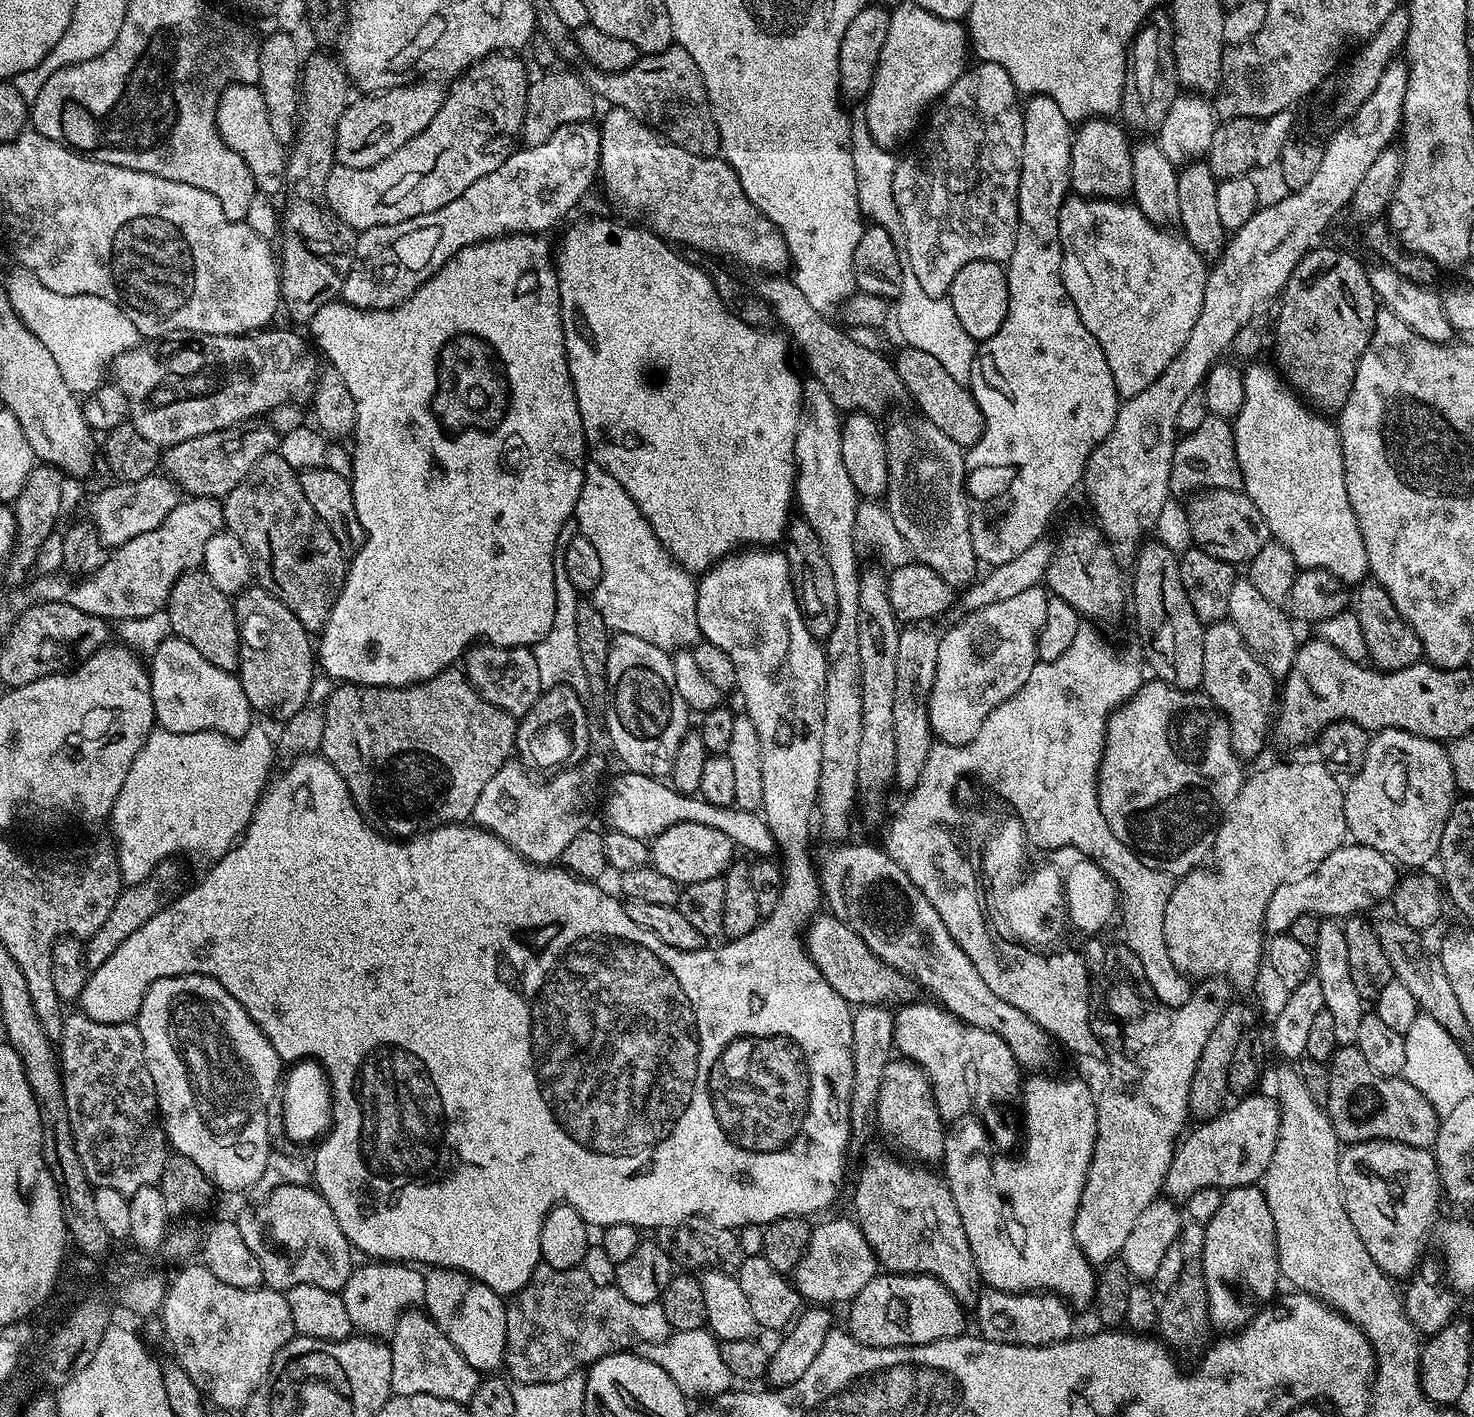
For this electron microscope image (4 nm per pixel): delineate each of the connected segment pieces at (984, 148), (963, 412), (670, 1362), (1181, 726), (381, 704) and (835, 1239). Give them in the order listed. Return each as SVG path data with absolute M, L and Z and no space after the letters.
M976 62L960 75L958 82L954 82L954 86L950 86L950 90L946 90L944 96L940 97L938 103L931 109L930 120L931 116L932 125L928 129L926 129L927 127L923 129L925 132L924 137L920 140L920 145L905 160L901 159L896 165L894 202L898 202L898 214L904 227L902 248L906 253L907 267L914 270L914 278L918 278L918 286L922 286L922 290L926 290L926 294L947 297L950 286L954 282L954 274L958 274L958 270L962 270L962 266L966 266L966 262L989 260L995 264L1004 264L1014 254L1016 231L1018 230L1018 182L1022 170L1024 110L1014 82L1010 82L1010 74L1006 74L1006 70L1002 70L1002 66L997 64Z
M907 346L901 347L901 352L894 356L896 373L902 382L906 396L918 406L923 419L929 420L931 424L942 434L954 440L955 444L969 448L979 442L981 434L984 432L984 415L972 396L972 389L967 383L950 378L950 373L938 362L938 358L933 358L931 354L926 354L926 350L918 350Z
M707 1327L698 1330L673 1331L662 1342L646 1342L635 1345L637 1356L654 1362L654 1366L662 1366L670 1378L674 1378L674 1386L682 1390L682 1394L689 1398L715 1398L729 1391L733 1387L734 1377L730 1370L726 1370L726 1362L722 1362L720 1341L708 1331Z
M1155 678L1141 683L1136 689L1136 693L1125 700L1111 716L1108 717L1108 729L1104 735L1104 753L1100 759L1099 775L1096 778L1096 794L1100 799L1100 810L1110 830L1128 848L1135 850L1136 854L1145 861L1151 868L1158 868L1161 872L1167 872L1173 878L1185 876L1195 868L1201 867L1205 863L1204 859L1212 852L1212 843L1216 837L1216 830L1220 827L1220 821L1224 819L1224 813L1228 811L1238 790L1243 786L1246 779L1246 772L1243 772L1242 761L1232 749L1232 739L1230 738L1230 726L1228 719L1224 717L1214 706L1214 702L1202 690L1184 692L1180 688L1175 688L1162 680Z
M459 667L447 668L439 672L434 678L423 680L417 684L407 684L404 688L379 688L378 686L362 686L361 684L337 683L333 687L327 703L322 708L324 725L322 726L322 742L319 755L334 766L334 770L346 782L356 808L364 815L365 821L381 833L392 838L411 838L419 836L421 832L428 832L432 828L441 828L443 824L459 824L467 821L474 810L474 802L478 802L478 794L482 794L486 782L498 774L502 765L509 763L516 747L517 717L511 716L506 710L486 702L474 690L467 676Z
M855 1219L848 1220L828 1220L825 1224L816 1224L812 1229L812 1237L808 1243L806 1254L798 1262L794 1273L794 1283L796 1291L800 1293L805 1301L811 1302L816 1306L833 1306L839 1300L850 1302L862 1290L862 1286L866 1286L866 1282L870 1282L878 1274L878 1265L876 1255L870 1246L870 1242L866 1242L866 1238L862 1234L859 1224Z

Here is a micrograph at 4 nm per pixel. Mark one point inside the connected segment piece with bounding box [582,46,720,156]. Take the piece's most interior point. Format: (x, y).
(664, 90)

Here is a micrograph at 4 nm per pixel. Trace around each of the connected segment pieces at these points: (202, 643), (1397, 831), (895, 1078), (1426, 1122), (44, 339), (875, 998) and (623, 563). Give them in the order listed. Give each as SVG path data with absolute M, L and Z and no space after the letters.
M203 570L182 574L174 582L168 595L166 613L171 635L177 640L190 642L206 662L214 662L218 670L236 672L240 667L240 622L229 593L218 590Z
M1387 728L1369 739L1362 766L1344 788L1344 809L1348 836L1357 844L1365 844L1391 858L1397 865L1409 864L1409 869L1420 870L1437 859L1442 830L1446 818L1458 796L1452 763L1445 745L1438 740L1427 740L1397 728Z
M893 1058L888 1061L886 1070L882 1070L876 1103L876 1128L884 1131L892 1139L891 1147L909 1161L925 1166L936 1166L943 1161L946 1121L940 1117L928 1075L913 1060Z
M1355 1046L1337 1047L1327 1065L1330 1090L1326 1111L1336 1131L1336 1137L1345 1145L1360 1144L1363 1140L1393 1140L1406 1146L1426 1149L1435 1145L1442 1117L1435 1112L1434 1106L1421 1090L1415 1089L1400 1076L1379 1076L1374 1070L1370 1070L1370 1066L1366 1066L1366 1058L1362 1058Z
M19 266L13 269L6 281L10 306L20 315L30 334L46 346L62 374L62 382L72 392L87 394L99 388L106 380L104 364L111 365L124 351L141 347L140 332L114 302L90 295L54 294L54 290L46 290L26 269Z
M825 914L825 916L820 916L815 920L816 917L807 925L806 931L803 933L804 947L808 950L808 957L818 966L822 978L826 978L826 982L830 982L830 986L834 986L834 990L838 990L838 994L842 994L842 998L847 1004L853 1006L861 1004L899 1006L917 999L917 982L906 973L899 972L894 966L888 965L876 957L871 952L870 946L859 937L859 934L851 926L845 924L842 919L831 914Z
M585 463L582 494L578 494L574 524L580 527L577 528L579 535L584 536L594 550L598 550L598 558L602 562L602 582L598 582L590 600L598 614L602 614L602 622L606 622L609 633L634 634L634 638L642 638L642 642L650 642L650 646L658 646L669 654L691 649L701 639L696 605L697 581L693 573L687 572L664 549L662 542L658 542L650 522L646 522L634 498L622 490L618 478L610 475L601 464Z

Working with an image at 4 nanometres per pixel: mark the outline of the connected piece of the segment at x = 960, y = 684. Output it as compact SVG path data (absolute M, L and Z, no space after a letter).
M1037 586L1030 590L1022 590L1022 594L1014 594L1014 598L1006 598L1002 602L994 602L985 608L979 608L977 612L969 612L962 620L955 621L948 633L940 636L940 645L938 646L938 670L934 674L934 686L932 693L928 696L928 717L932 727L933 737L937 741L945 744L968 744L982 730L982 722L995 710L999 704L1009 700L1015 692L1022 690L1026 678L1030 678L1030 670L1034 670L1036 665L1036 643L1038 634L1042 630L1042 622L1046 622L1046 606L1048 605L1049 593L1043 587Z

